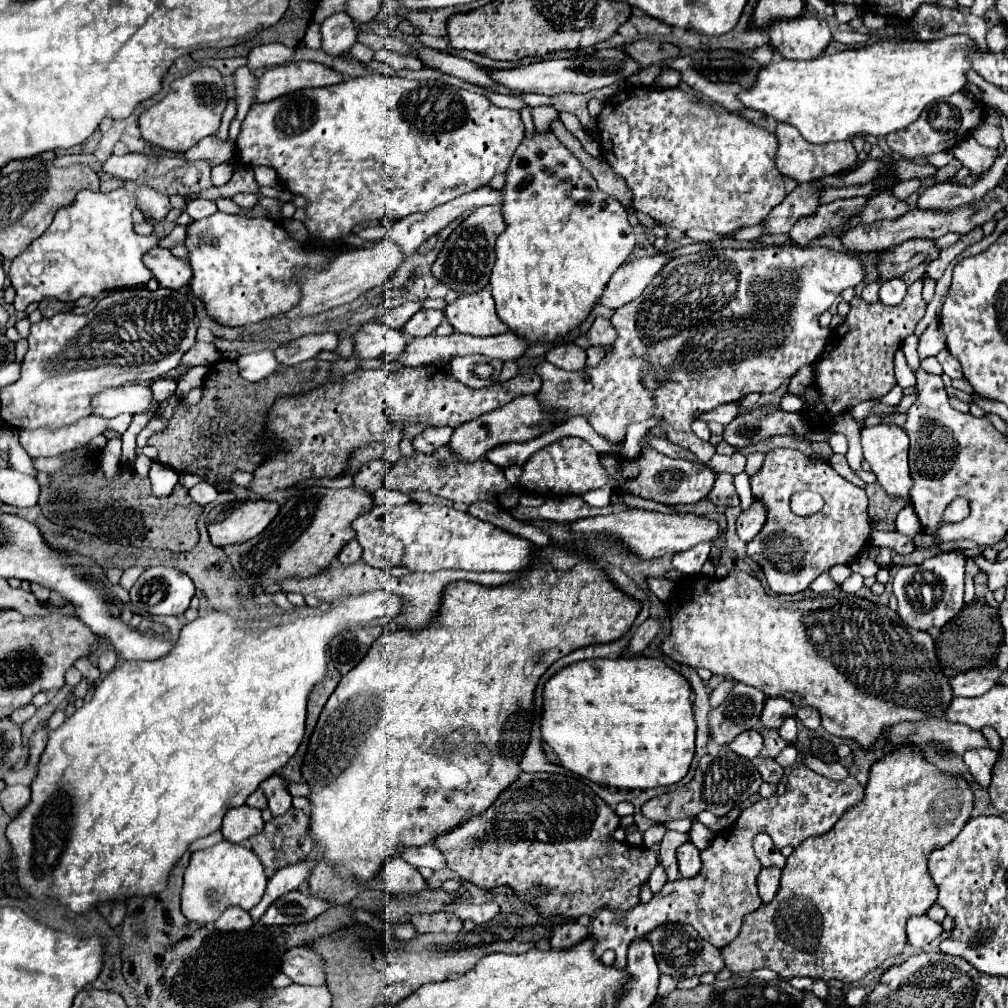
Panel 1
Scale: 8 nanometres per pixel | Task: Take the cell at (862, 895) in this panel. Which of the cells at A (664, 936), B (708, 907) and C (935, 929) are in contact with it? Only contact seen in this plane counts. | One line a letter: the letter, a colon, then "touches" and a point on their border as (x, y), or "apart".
A: touches (723, 957)
B: touches (836, 822)
C: touches (906, 924)

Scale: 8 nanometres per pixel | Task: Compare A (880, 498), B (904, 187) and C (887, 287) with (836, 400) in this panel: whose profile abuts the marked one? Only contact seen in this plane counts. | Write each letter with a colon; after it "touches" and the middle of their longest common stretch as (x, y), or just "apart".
A: apart
B: apart
C: touches (894, 305)

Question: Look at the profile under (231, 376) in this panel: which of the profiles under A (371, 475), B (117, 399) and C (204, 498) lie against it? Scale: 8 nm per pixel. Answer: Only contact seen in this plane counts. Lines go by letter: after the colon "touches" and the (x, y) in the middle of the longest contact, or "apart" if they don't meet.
A: apart
B: apart
C: touches (212, 485)

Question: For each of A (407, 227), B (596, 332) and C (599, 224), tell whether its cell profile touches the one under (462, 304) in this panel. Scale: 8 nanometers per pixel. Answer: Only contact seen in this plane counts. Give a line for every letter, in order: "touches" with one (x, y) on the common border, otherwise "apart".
A: apart
B: apart
C: touches (496, 309)

